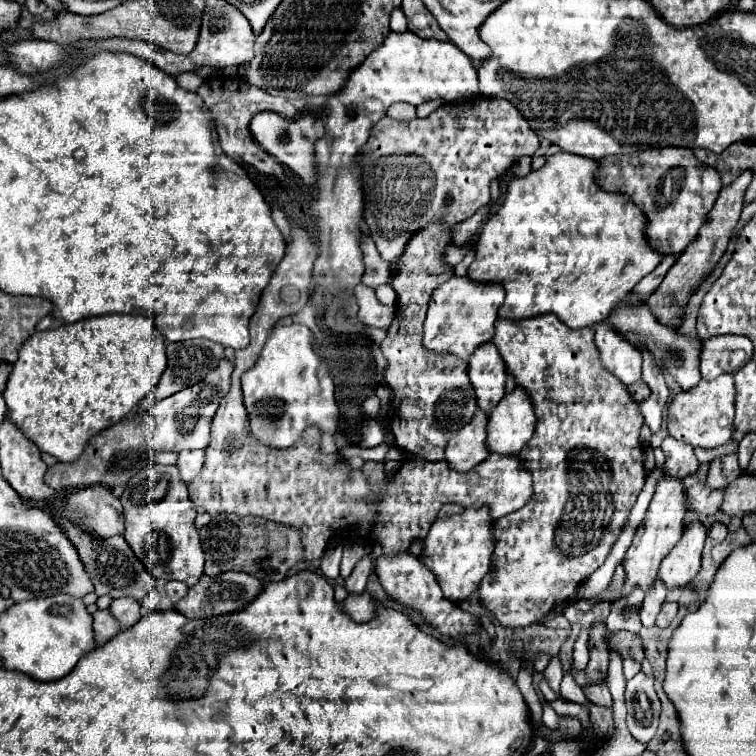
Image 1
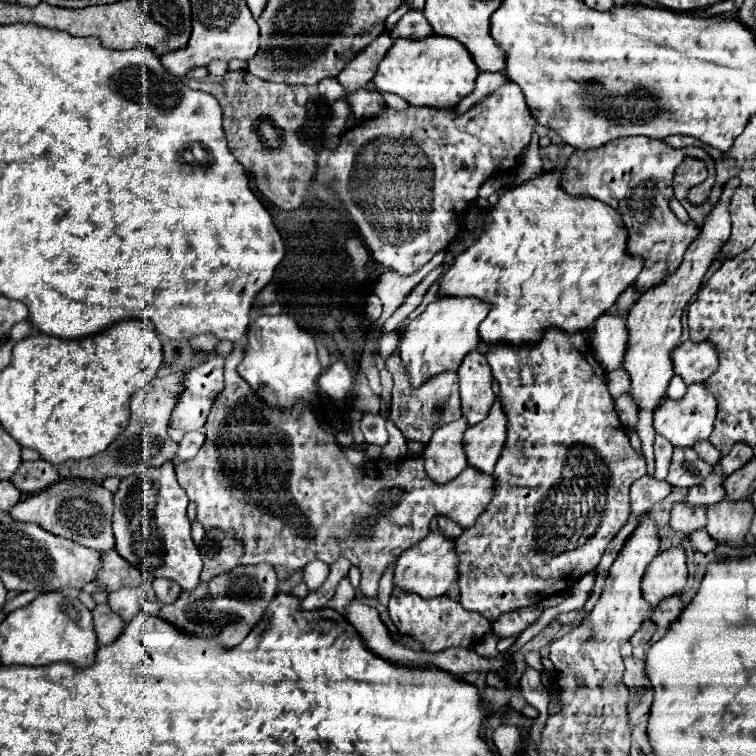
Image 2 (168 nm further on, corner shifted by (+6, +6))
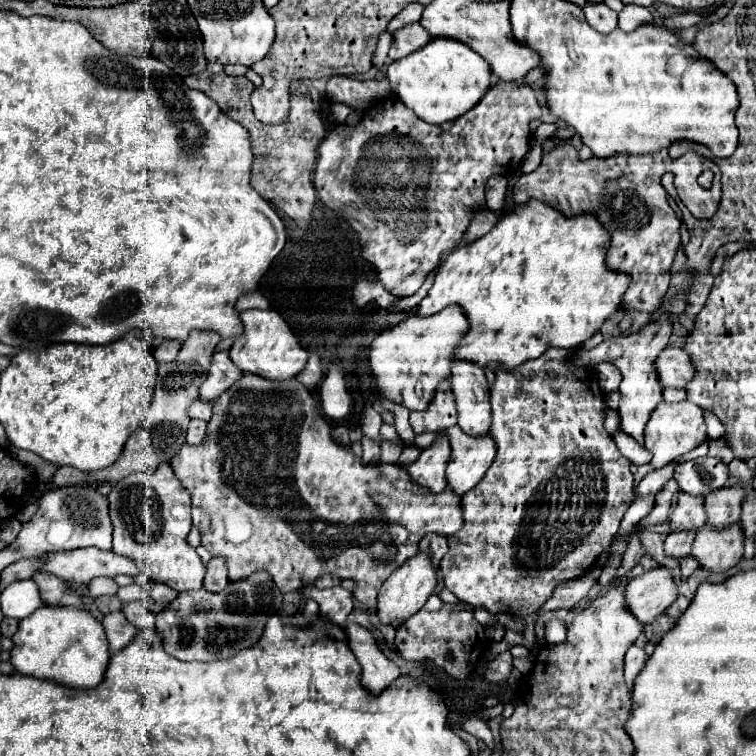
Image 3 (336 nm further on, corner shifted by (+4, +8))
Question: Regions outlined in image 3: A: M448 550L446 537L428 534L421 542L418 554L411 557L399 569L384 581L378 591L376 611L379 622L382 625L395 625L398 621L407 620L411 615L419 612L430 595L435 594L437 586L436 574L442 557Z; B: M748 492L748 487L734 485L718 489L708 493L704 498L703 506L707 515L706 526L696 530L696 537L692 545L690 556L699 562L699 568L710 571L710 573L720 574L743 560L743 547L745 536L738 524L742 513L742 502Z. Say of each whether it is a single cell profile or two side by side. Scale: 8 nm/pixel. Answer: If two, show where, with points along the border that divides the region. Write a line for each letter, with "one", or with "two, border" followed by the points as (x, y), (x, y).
A: two, border (419, 551), (423, 550), (428, 553), (430, 563), (435, 570)
B: two, border (737, 523), (735, 522), (719, 529), (706, 526)

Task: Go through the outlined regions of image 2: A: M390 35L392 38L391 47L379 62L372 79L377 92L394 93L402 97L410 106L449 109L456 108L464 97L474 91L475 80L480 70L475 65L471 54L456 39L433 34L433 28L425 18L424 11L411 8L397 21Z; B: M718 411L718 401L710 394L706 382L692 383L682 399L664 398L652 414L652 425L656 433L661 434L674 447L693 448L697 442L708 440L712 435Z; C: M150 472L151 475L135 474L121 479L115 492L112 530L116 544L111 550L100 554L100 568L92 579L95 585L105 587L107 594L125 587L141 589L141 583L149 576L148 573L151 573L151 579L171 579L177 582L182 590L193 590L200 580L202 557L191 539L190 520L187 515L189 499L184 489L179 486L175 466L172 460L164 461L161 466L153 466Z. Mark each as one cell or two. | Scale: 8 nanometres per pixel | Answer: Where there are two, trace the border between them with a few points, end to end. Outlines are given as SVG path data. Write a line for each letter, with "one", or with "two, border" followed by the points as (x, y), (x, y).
A: two, border (433, 34), (420, 39), (397, 37), (392, 40)
B: one
C: two, border (113, 548), (129, 562), (146, 575)

